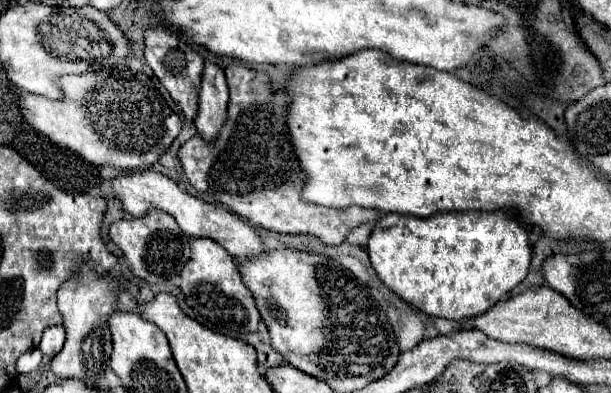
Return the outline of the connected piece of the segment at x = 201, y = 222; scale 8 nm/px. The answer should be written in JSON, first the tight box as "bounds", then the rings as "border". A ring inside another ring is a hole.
{"bounds":[112,170,264,260],"border":[[[144,170],[144,172],[126,172],[120,174],[112,180],[112,192],[118,198],[118,202],[122,204],[122,208],[130,214],[130,216],[144,216],[148,210],[164,210],[168,214],[172,214],[180,226],[180,230],[186,236],[194,236],[194,238],[212,238],[214,242],[218,242],[220,246],[224,246],[236,260],[244,258],[244,256],[254,256],[264,252],[264,244],[260,242],[260,236],[238,216],[234,216],[232,212],[218,208],[214,204],[208,204],[196,196],[190,196],[186,192],[180,190],[180,186],[154,172],[154,170]]]}

